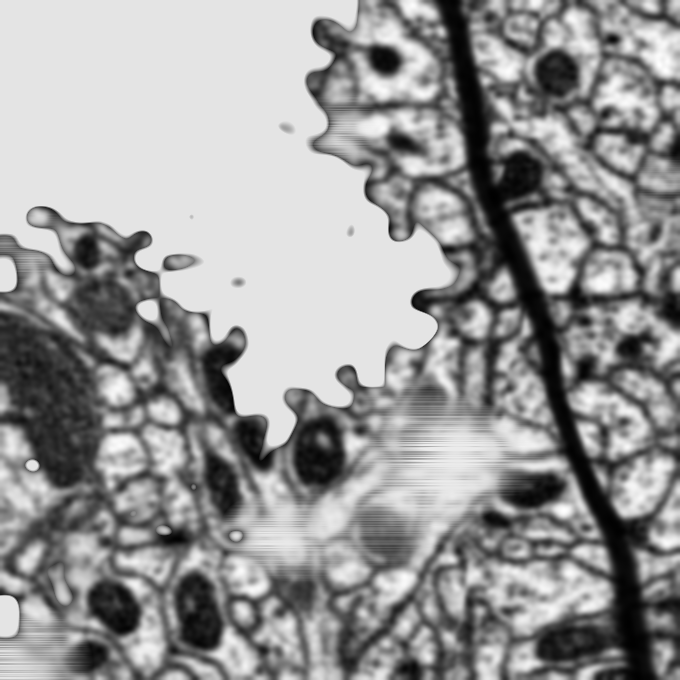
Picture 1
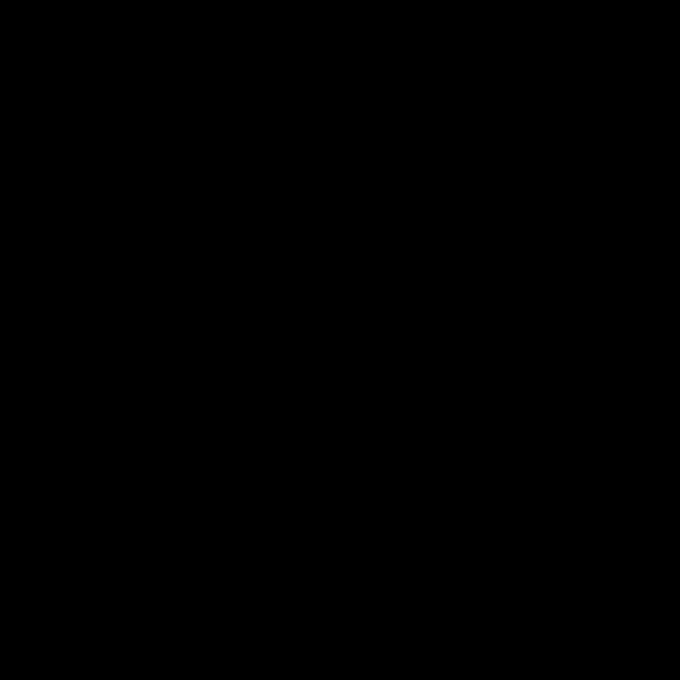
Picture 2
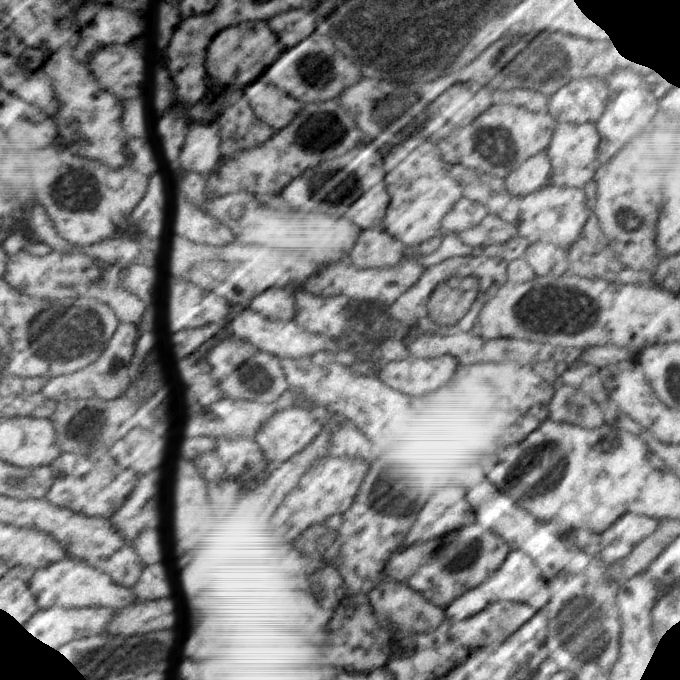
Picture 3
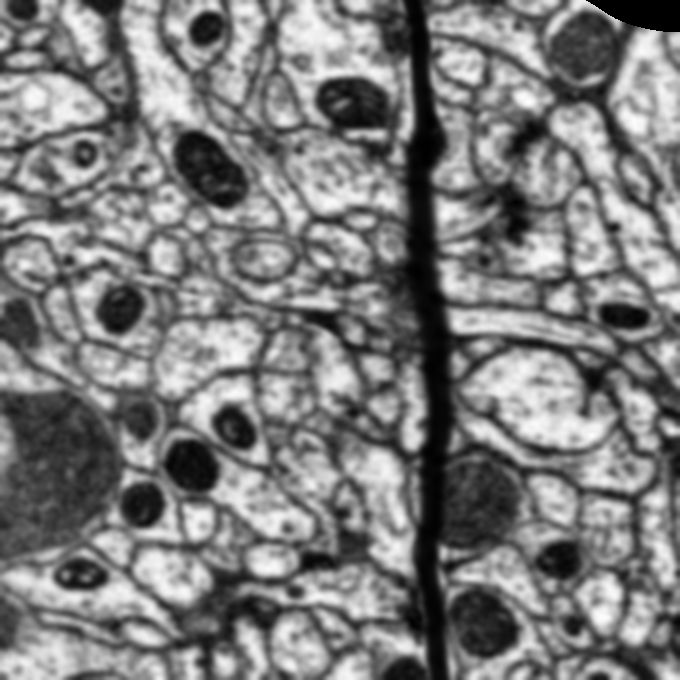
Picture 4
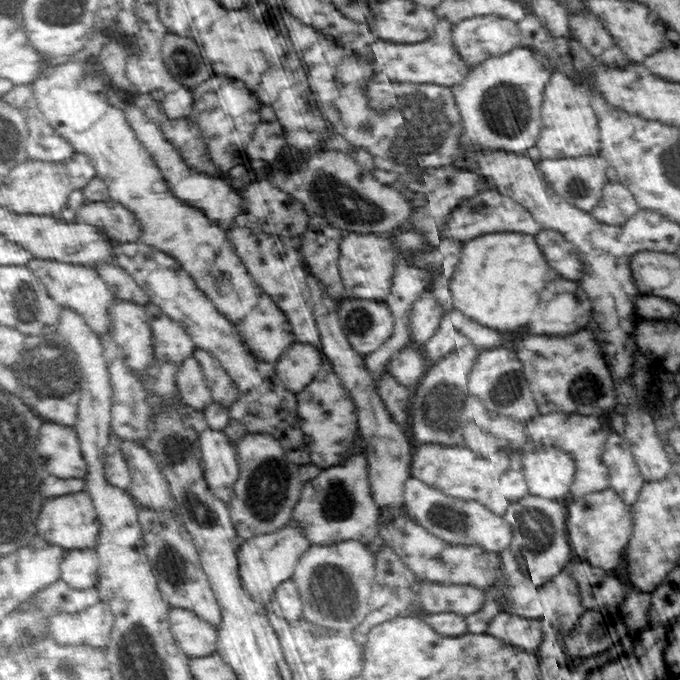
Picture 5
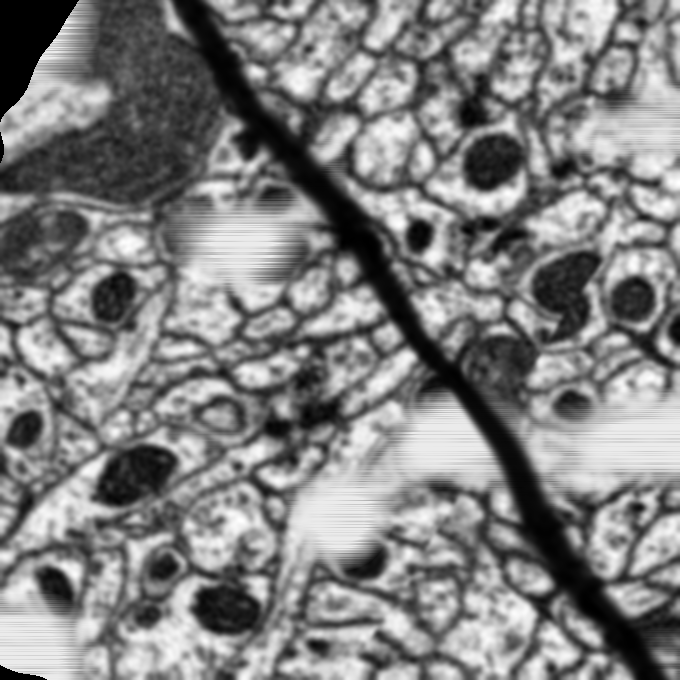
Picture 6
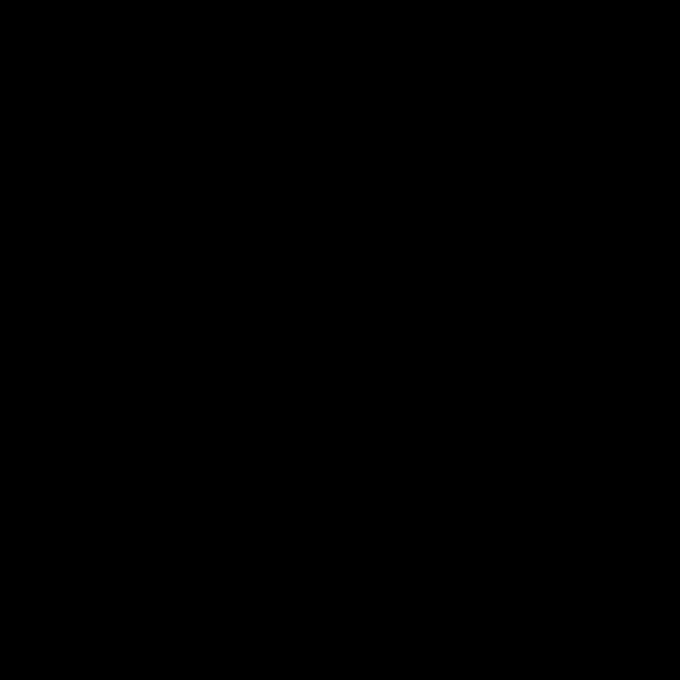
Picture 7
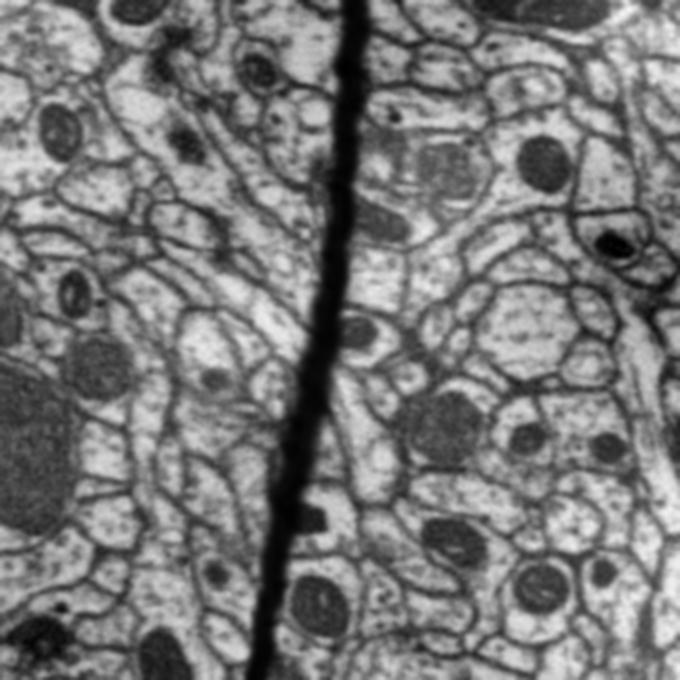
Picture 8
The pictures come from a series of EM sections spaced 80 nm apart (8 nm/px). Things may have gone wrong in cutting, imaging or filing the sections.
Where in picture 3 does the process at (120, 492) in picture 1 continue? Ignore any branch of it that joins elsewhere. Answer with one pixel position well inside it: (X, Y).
(198, 0)

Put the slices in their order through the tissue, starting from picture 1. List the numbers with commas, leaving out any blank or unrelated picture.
1, 5, 8, 6, 3, 4

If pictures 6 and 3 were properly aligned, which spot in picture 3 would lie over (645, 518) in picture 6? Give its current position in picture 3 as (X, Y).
(74, 554)

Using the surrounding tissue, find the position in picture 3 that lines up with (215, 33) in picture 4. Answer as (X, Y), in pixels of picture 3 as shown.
(671, 393)

